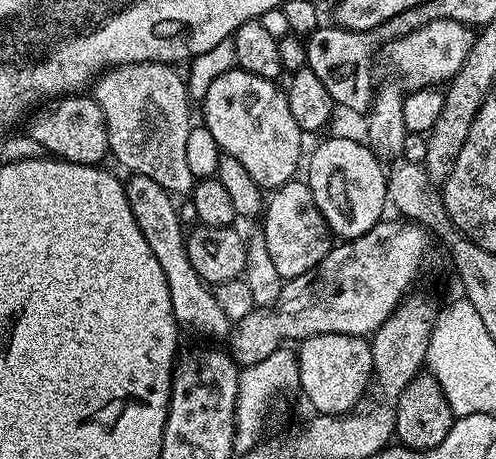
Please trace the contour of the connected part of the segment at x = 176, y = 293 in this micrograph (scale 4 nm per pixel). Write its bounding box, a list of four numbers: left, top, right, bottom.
[125,174,231,339]

